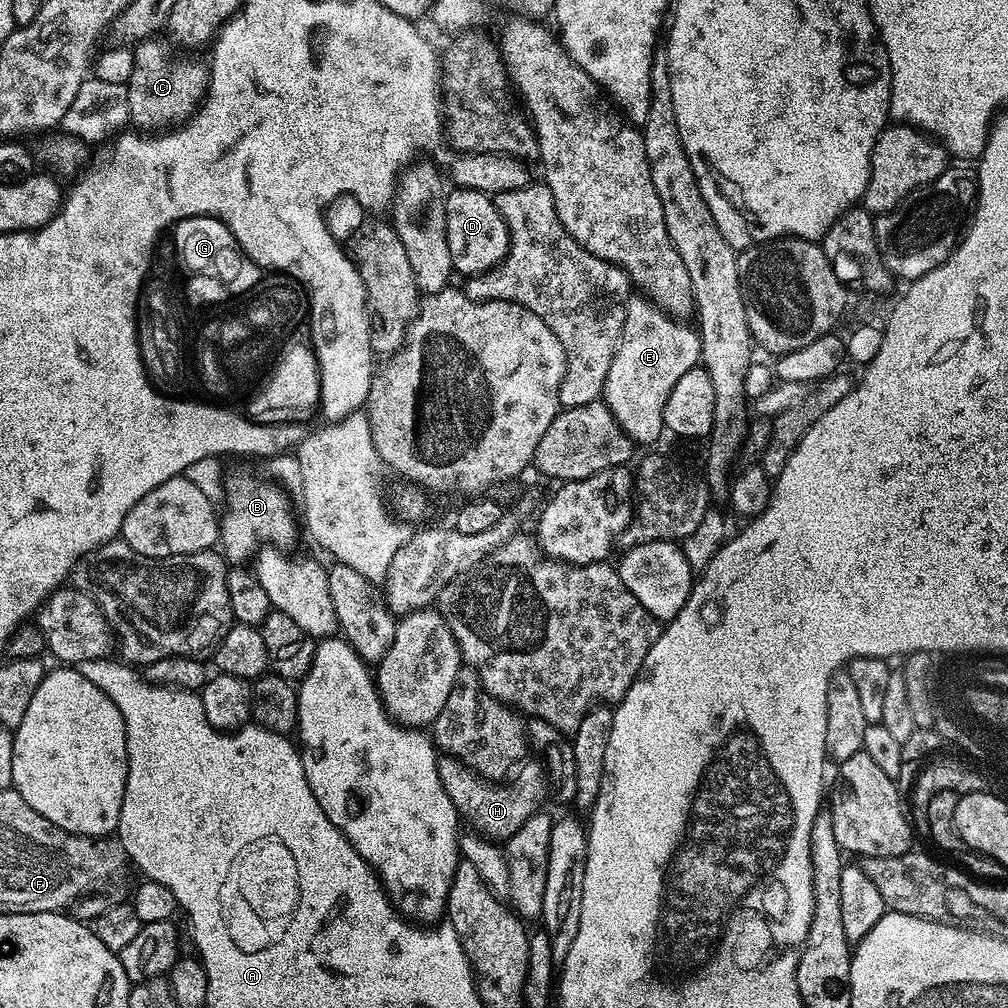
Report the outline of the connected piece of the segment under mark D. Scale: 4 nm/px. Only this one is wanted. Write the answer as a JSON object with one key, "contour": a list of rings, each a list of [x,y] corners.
{"contour":[[[453,187],[443,197],[442,207],[446,214],[446,242],[450,242],[452,267],[459,275],[461,272],[461,277],[477,276],[500,264],[508,252],[508,227],[489,193]]]}

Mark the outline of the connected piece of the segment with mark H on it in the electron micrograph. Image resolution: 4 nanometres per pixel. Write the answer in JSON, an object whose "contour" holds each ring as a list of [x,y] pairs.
{"contour":[[[440,754],[437,755],[436,761],[438,778],[442,778],[442,790],[450,794],[450,802],[454,802],[457,813],[467,823],[469,820],[473,824],[469,825],[484,839],[506,842],[518,832],[522,822],[526,822],[526,818],[541,811],[543,805],[540,803],[544,800],[544,788],[546,789],[546,769],[539,759],[532,759],[521,763],[518,771],[507,782],[486,780],[453,756]]]}

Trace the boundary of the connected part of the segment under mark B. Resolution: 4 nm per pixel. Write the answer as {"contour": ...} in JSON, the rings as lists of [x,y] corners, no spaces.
{"contour":[[[232,476],[227,477],[226,483],[223,485],[223,497],[222,505],[224,504],[224,512],[222,508],[222,515],[219,517],[220,522],[220,539],[218,541],[219,547],[222,549],[223,555],[226,557],[227,563],[232,566],[240,566],[245,563],[244,559],[251,557],[253,553],[257,551],[261,546],[271,546],[273,548],[279,548],[281,550],[291,549],[291,544],[296,540],[296,522],[298,526],[298,520],[292,517],[292,504],[293,501],[290,499],[288,492],[281,487],[280,484],[273,482],[271,479],[264,478],[259,480],[256,476]]]}

